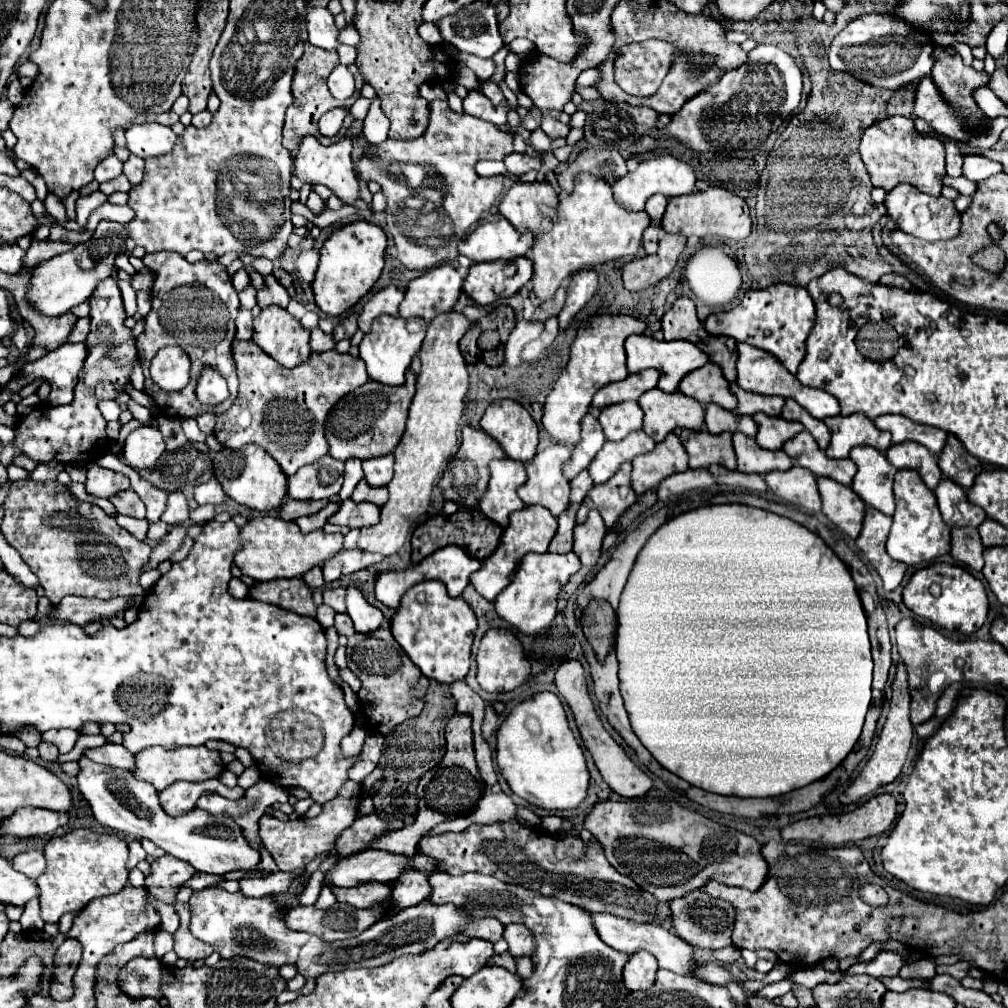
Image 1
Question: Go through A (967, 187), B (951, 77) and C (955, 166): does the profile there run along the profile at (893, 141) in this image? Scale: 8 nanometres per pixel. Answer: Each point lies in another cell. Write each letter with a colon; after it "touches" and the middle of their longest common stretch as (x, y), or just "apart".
A: touches (941, 179)
B: apart
C: touches (945, 157)

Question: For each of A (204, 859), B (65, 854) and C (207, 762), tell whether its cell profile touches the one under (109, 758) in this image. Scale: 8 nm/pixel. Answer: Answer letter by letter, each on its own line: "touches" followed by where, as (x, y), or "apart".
A: touches (106, 764)
B: apart
C: touches (135, 763)

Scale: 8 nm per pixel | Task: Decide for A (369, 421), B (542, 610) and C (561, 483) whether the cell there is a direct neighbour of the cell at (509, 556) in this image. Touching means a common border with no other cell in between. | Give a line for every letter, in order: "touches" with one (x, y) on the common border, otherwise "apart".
A: apart
B: touches (516, 570)
C: touches (545, 508)

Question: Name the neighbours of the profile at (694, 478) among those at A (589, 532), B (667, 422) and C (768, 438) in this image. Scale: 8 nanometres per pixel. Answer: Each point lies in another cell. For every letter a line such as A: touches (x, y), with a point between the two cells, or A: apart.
A: apart
B: apart
C: apart

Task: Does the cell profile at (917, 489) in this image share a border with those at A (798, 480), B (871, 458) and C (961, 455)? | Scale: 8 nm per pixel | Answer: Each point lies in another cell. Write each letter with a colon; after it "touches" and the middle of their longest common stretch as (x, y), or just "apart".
A: apart
B: touches (893, 494)
C: apart

